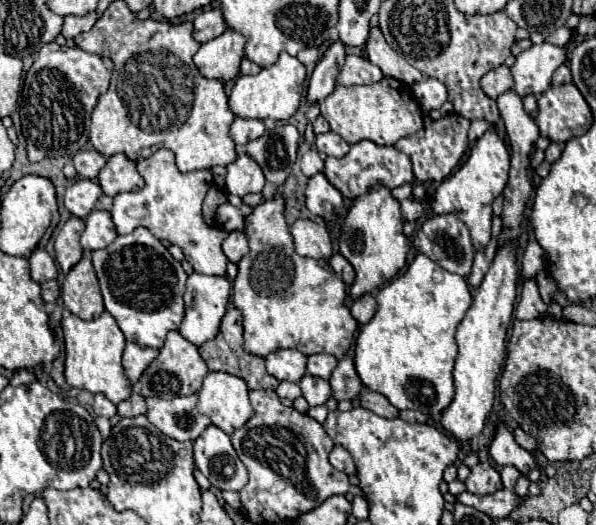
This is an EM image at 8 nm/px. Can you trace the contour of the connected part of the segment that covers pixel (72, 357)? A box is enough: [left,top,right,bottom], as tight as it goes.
[61,312,131,404]

